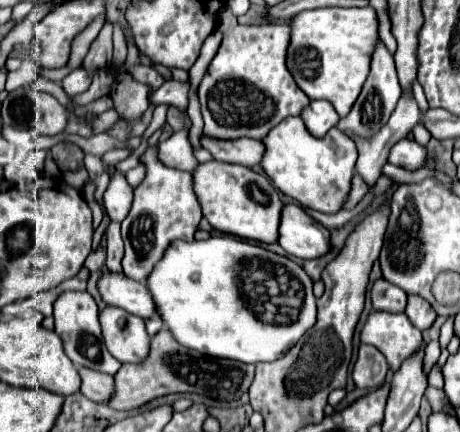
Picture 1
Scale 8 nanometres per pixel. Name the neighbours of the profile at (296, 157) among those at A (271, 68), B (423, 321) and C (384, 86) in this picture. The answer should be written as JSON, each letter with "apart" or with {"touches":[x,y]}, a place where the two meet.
{"A":{"touches":[279,123]},"B":"apart","C":{"touches":[344,132]}}

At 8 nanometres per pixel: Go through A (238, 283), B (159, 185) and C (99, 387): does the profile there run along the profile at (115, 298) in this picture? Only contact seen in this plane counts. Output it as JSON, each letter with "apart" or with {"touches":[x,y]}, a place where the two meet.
{"A":{"touches":[151,297]},"B":{"touches":[131,278]},"C":"apart"}

